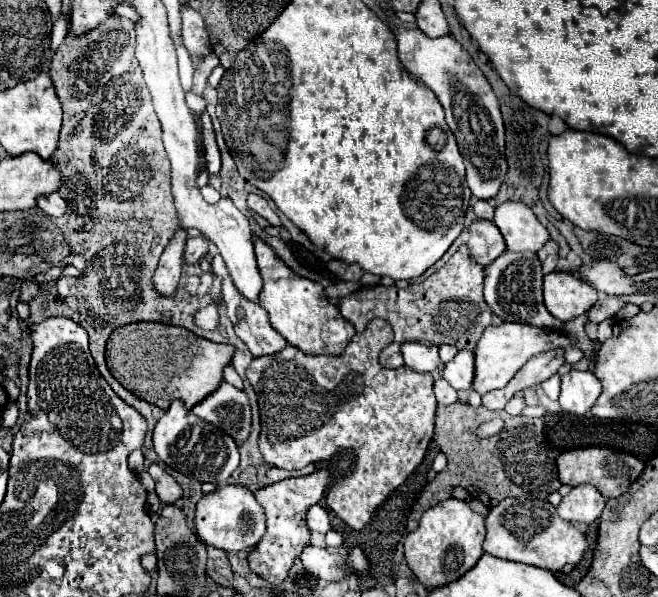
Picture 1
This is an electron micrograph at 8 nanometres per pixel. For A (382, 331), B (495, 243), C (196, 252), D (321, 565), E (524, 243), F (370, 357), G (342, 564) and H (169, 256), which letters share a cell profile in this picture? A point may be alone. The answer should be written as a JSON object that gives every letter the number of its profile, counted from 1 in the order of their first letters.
{"A":1,"B":2,"C":3,"D":4,"E":5,"F":1,"G":4,"H":6}

